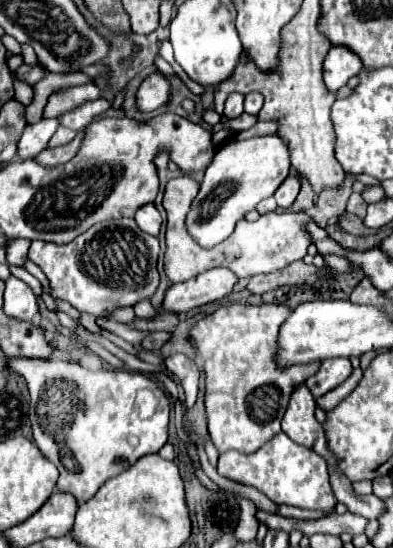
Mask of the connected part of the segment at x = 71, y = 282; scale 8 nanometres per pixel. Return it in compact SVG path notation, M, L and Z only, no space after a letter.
M133 218L113 220L113 224L95 224L71 244L59 246L35 240L29 248L29 260L35 262L47 276L53 298L65 300L79 312L93 314L97 318L105 318L117 308L151 300L159 286L157 254L159 240L139 230Z

